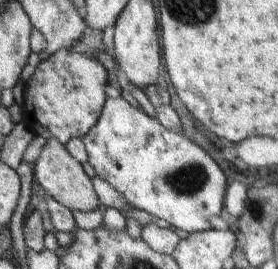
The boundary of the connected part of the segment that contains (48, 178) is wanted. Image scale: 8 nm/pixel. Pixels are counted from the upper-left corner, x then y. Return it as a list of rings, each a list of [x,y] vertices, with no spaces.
[[[49,138],[43,148],[41,148],[41,154],[39,158],[35,160],[35,164],[31,164],[31,170],[33,170],[33,176],[37,180],[37,184],[45,190],[45,194],[53,200],[57,200],[59,204],[67,206],[71,212],[91,212],[91,210],[97,210],[99,206],[99,200],[93,192],[93,186],[91,186],[91,178],[85,176],[85,172],[81,170],[81,164],[77,160],[73,160],[69,156],[69,152],[65,150],[65,146],[61,142],[57,142],[55,138]]]

